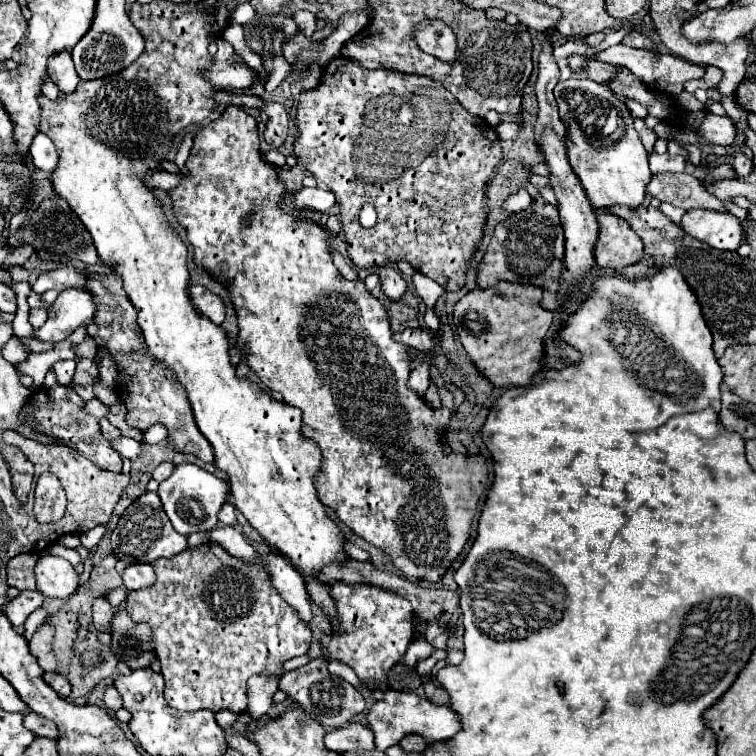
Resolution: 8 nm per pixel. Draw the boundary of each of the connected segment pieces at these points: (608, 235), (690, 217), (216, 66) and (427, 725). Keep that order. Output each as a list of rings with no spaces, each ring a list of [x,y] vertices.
[[[599,212],[599,240],[595,246],[595,260],[601,268],[621,270],[637,264],[645,256],[645,246],[635,230],[609,212]]]
[[[691,208],[683,214],[681,228],[717,250],[737,250],[745,240],[741,222],[731,214],[721,214],[715,210]]]
[[[219,42],[219,50],[215,54],[213,66],[207,72],[207,78],[213,86],[221,90],[231,90],[231,88],[247,88],[253,82],[253,76],[257,74],[249,66],[235,64],[231,60],[233,56],[233,46],[229,42]]]
[[[385,690],[385,698],[373,704],[367,718],[369,718],[369,728],[375,734],[377,750],[387,750],[389,746],[399,744],[399,740],[411,732],[421,734],[427,742],[439,742],[453,738],[453,734],[461,730],[461,720],[457,718],[457,712],[451,710],[449,706],[435,706],[425,698],[419,698],[417,694],[397,692],[397,690]]]

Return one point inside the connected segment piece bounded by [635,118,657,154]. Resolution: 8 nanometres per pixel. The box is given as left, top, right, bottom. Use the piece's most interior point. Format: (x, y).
(648, 136)

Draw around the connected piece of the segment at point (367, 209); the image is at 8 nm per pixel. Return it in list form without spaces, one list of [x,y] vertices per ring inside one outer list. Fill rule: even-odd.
[[[365,204],[365,206],[361,208],[361,214],[359,214],[359,222],[361,222],[361,226],[365,226],[365,228],[373,226],[373,224],[375,224],[375,218],[377,218],[377,214],[375,214],[373,206]]]

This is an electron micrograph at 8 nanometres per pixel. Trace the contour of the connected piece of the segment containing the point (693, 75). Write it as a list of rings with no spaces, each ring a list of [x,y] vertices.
[[[617,44],[617,46],[611,46],[603,52],[597,52],[597,54],[573,54],[567,58],[569,66],[571,66],[571,72],[577,74],[581,70],[585,70],[587,62],[591,60],[603,60],[603,62],[609,62],[609,64],[617,64],[617,66],[625,66],[629,68],[637,78],[641,78],[647,86],[653,86],[655,90],[661,90],[665,92],[667,96],[679,96],[683,92],[683,84],[687,80],[699,80],[705,76],[705,68],[699,66],[699,64],[693,64],[689,60],[683,60],[683,58],[677,58],[673,54],[653,54],[649,50],[641,50],[641,48],[629,48],[625,44]]]

